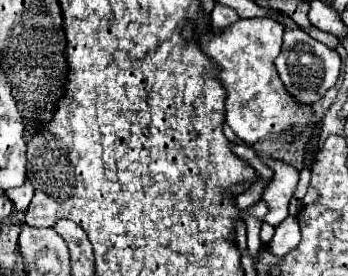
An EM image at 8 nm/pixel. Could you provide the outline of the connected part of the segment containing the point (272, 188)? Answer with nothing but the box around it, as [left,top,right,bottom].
[258,154,300,226]

